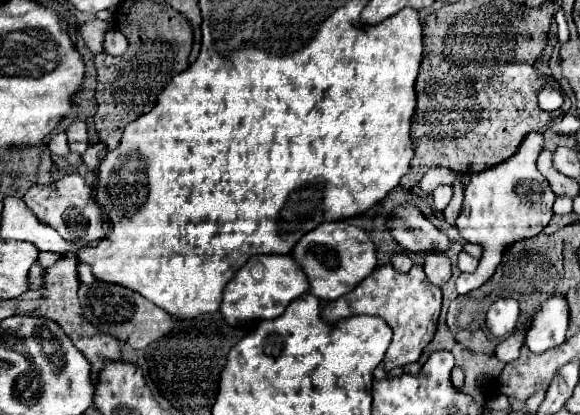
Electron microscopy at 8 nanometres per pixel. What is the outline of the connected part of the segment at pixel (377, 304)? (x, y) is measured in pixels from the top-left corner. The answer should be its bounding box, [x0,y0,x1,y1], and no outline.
[323,265,441,371]

